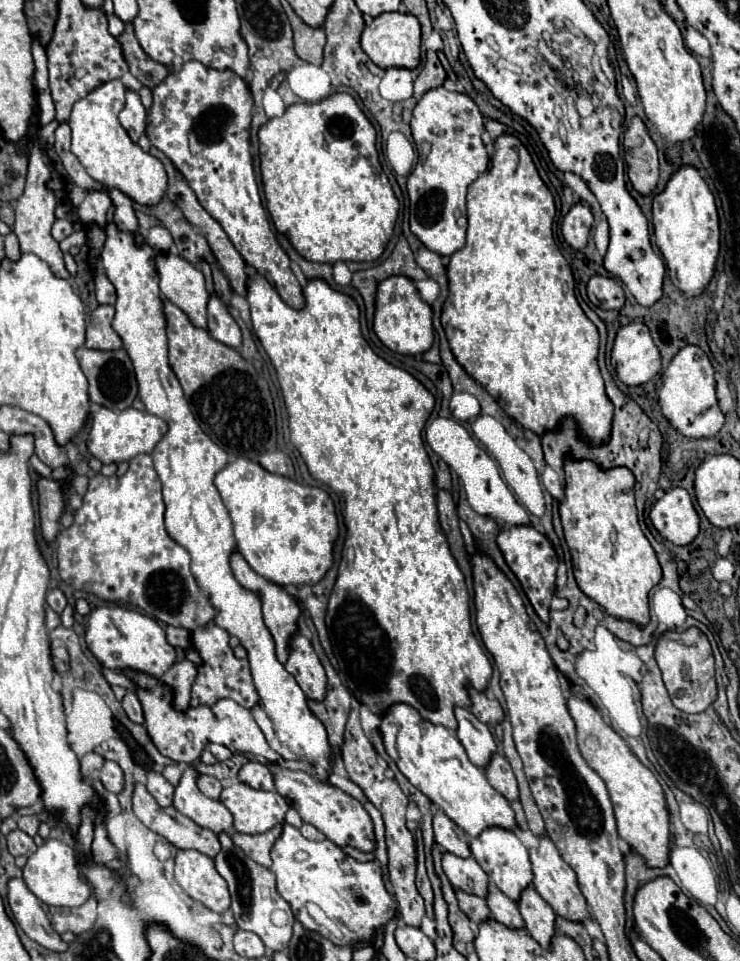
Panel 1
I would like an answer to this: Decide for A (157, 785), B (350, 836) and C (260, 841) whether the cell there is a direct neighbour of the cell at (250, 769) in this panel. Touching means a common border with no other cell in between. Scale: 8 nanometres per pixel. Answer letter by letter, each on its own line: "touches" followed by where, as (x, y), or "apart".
A: apart
B: touches (274, 776)
C: apart

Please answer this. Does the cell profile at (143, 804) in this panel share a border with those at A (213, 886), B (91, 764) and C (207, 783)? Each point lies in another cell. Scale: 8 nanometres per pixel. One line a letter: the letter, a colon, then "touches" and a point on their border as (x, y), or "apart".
A: touches (197, 850)
B: apart
C: apart

